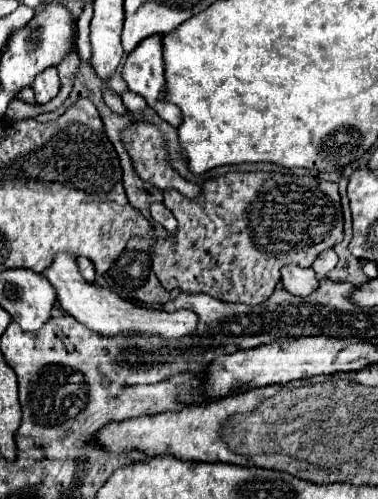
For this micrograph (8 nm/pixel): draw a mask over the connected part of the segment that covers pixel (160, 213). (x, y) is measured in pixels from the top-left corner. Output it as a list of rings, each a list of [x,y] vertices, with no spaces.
[[[152,203],[150,205],[150,215],[154,221],[158,221],[166,231],[174,231],[176,229],[176,219],[174,215],[166,209],[164,203]]]

